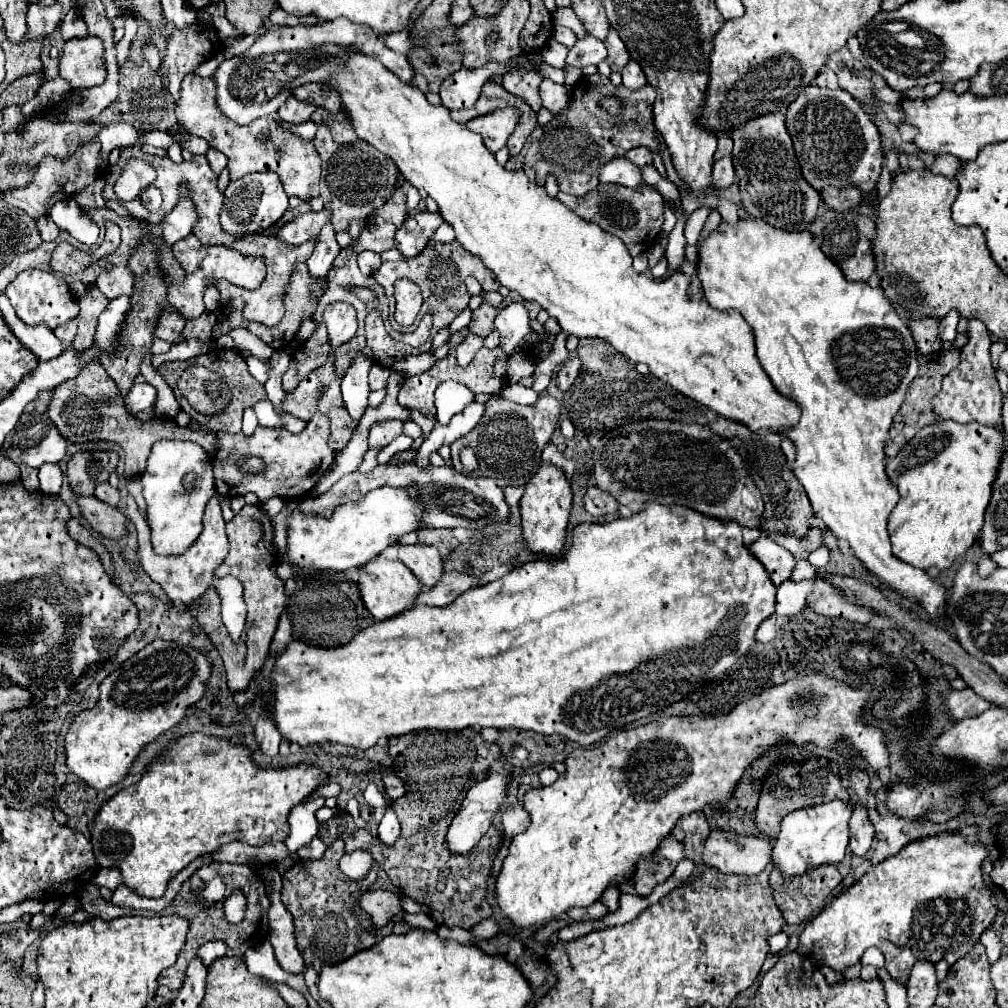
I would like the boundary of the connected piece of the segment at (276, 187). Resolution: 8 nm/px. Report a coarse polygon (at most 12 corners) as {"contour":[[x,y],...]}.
{"contour":[[274,172],[248,174],[224,192],[222,228],[270,228],[288,210]]}

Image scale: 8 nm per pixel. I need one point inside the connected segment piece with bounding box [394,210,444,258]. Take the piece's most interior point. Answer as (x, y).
(410, 239)

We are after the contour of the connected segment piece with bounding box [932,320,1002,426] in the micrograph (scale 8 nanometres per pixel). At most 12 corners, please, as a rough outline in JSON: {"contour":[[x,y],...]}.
{"contour":[[970,320],[960,364],[932,400],[944,420],[1000,426],[990,334]]}

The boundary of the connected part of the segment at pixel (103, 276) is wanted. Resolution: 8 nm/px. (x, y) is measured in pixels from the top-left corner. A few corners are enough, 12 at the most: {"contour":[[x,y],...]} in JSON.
{"contour":[[124,266],[102,268],[96,286],[106,298],[130,296],[134,274]]}

